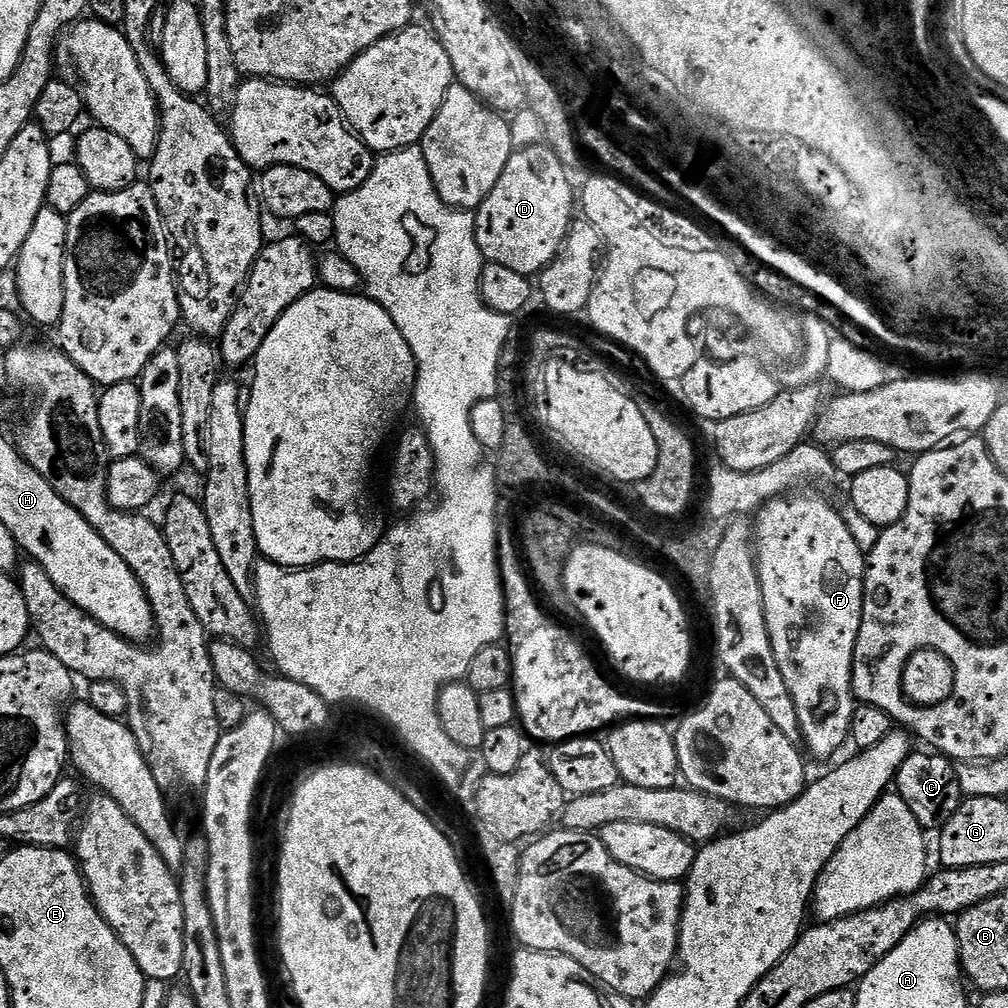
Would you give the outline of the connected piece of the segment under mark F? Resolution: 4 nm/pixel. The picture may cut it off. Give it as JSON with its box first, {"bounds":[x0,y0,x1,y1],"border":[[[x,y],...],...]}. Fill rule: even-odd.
{"bounds":[754,494,866,756],"border":[[[788,494],[783,498],[769,500],[755,513],[754,523],[754,547],[756,549],[756,569],[760,579],[760,589],[764,599],[764,613],[766,614],[766,626],[770,634],[770,642],[774,650],[774,658],[778,662],[778,670],[782,670],[782,678],[786,678],[786,686],[790,690],[790,698],[794,698],[794,710],[798,710],[798,722],[800,734],[805,749],[809,748],[816,756],[832,756],[845,743],[850,740],[852,731],[852,715],[858,703],[852,695],[852,663],[856,653],[856,639],[862,622],[862,610],[864,609],[864,570],[866,556],[860,552],[858,544],[854,540],[843,515],[828,500],[820,496],[798,496],[800,494]]]}

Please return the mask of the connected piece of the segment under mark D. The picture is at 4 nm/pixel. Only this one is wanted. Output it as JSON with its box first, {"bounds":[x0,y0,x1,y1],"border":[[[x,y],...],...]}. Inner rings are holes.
{"bounds":[474,142,578,278],"border":[[[541,142],[538,144],[517,147],[506,162],[504,173],[498,178],[494,190],[490,190],[490,194],[481,202],[479,208],[475,209],[474,212],[474,235],[478,242],[478,246],[480,247],[481,257],[483,257],[487,263],[506,266],[510,270],[518,270],[518,274],[522,274],[529,278],[535,277],[537,274],[543,272],[544,267],[560,253],[560,247],[563,246],[564,239],[568,237],[568,232],[572,229],[572,222],[574,219],[572,207],[574,209],[577,207],[578,196],[575,191],[572,193],[572,180],[568,176],[571,176],[569,169],[564,167],[564,163],[558,158],[556,151],[547,143]]]}

